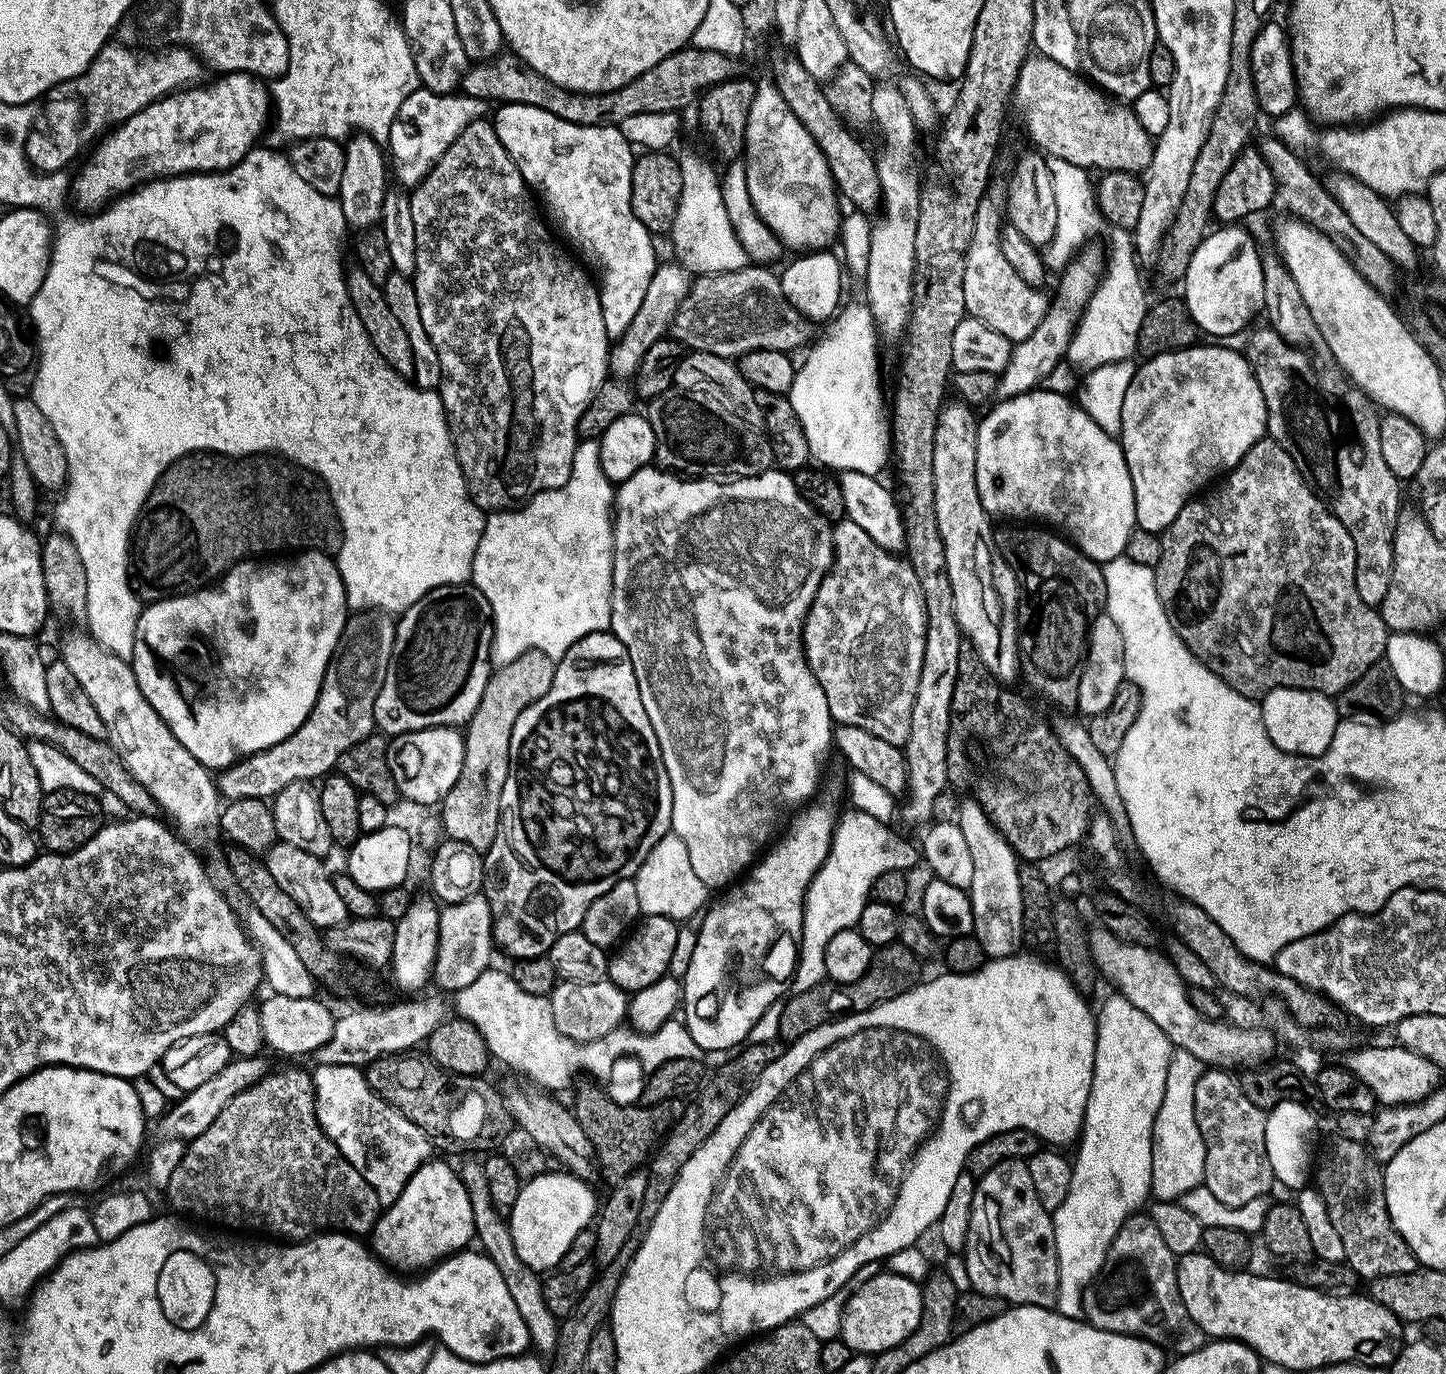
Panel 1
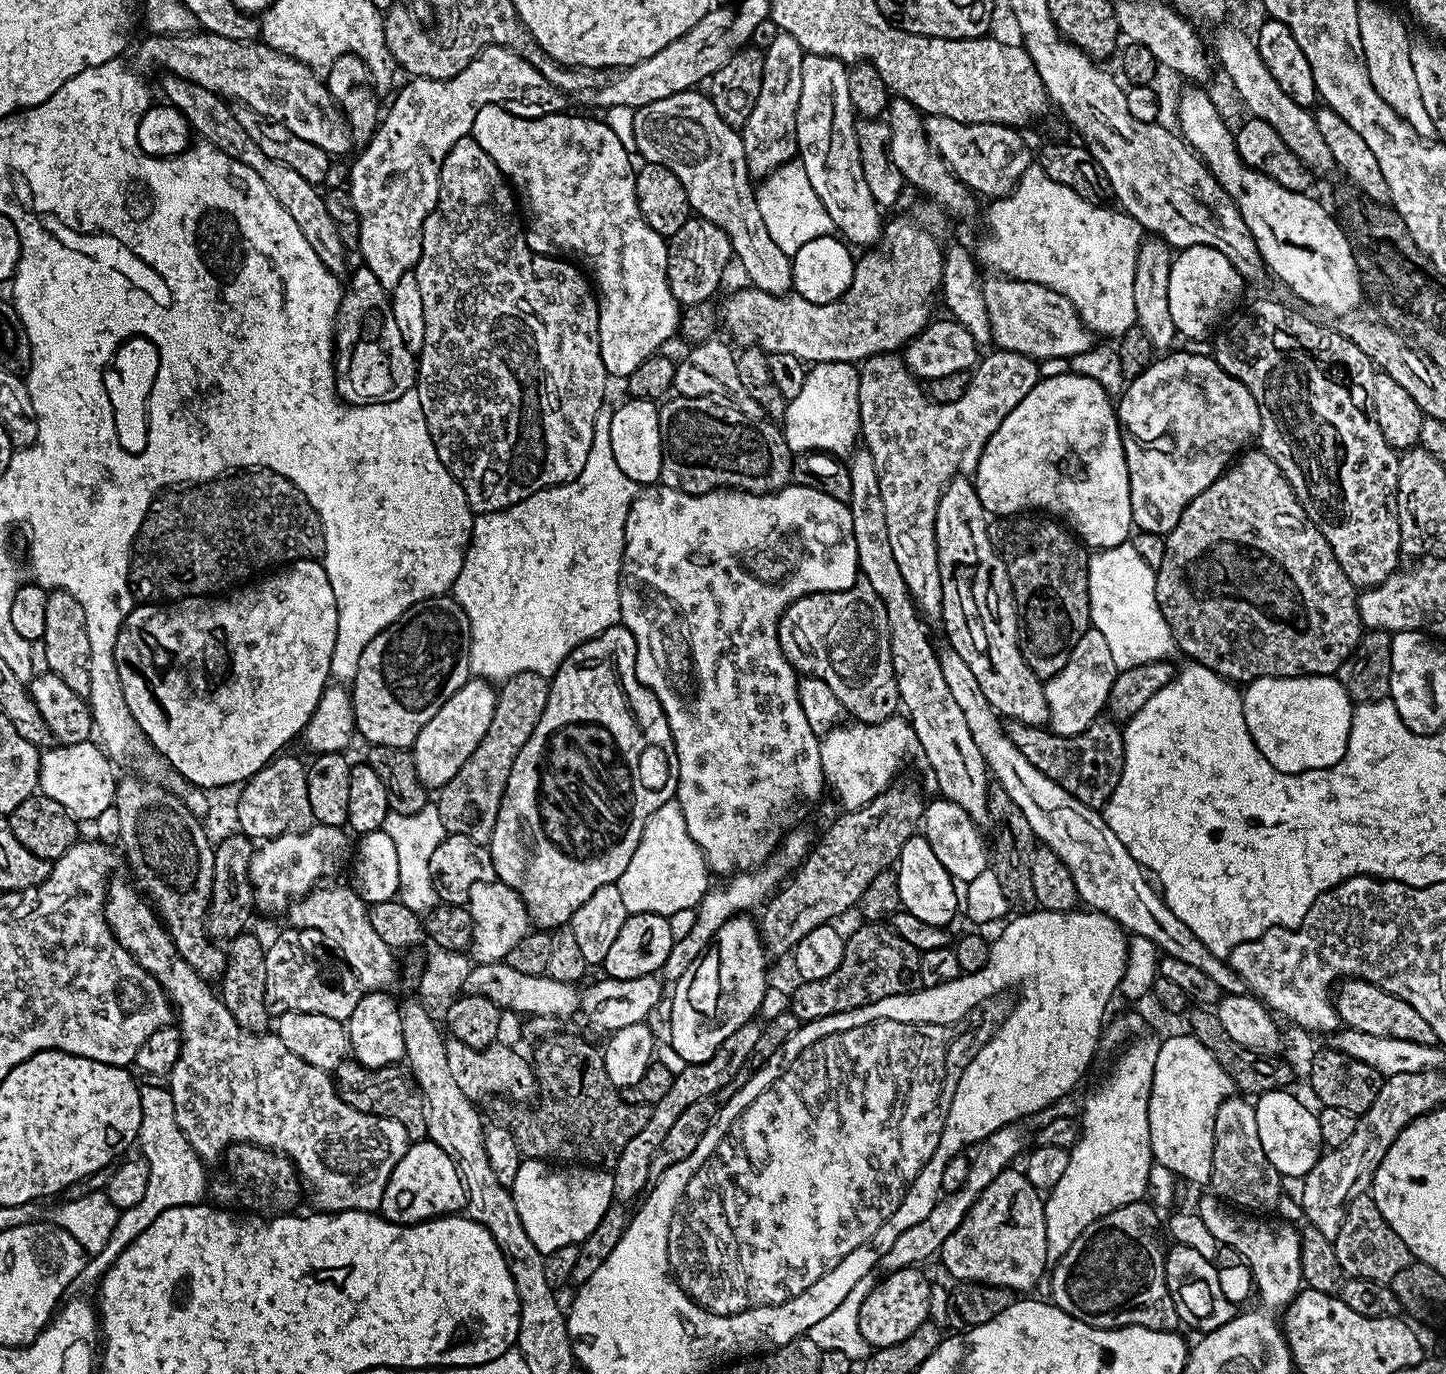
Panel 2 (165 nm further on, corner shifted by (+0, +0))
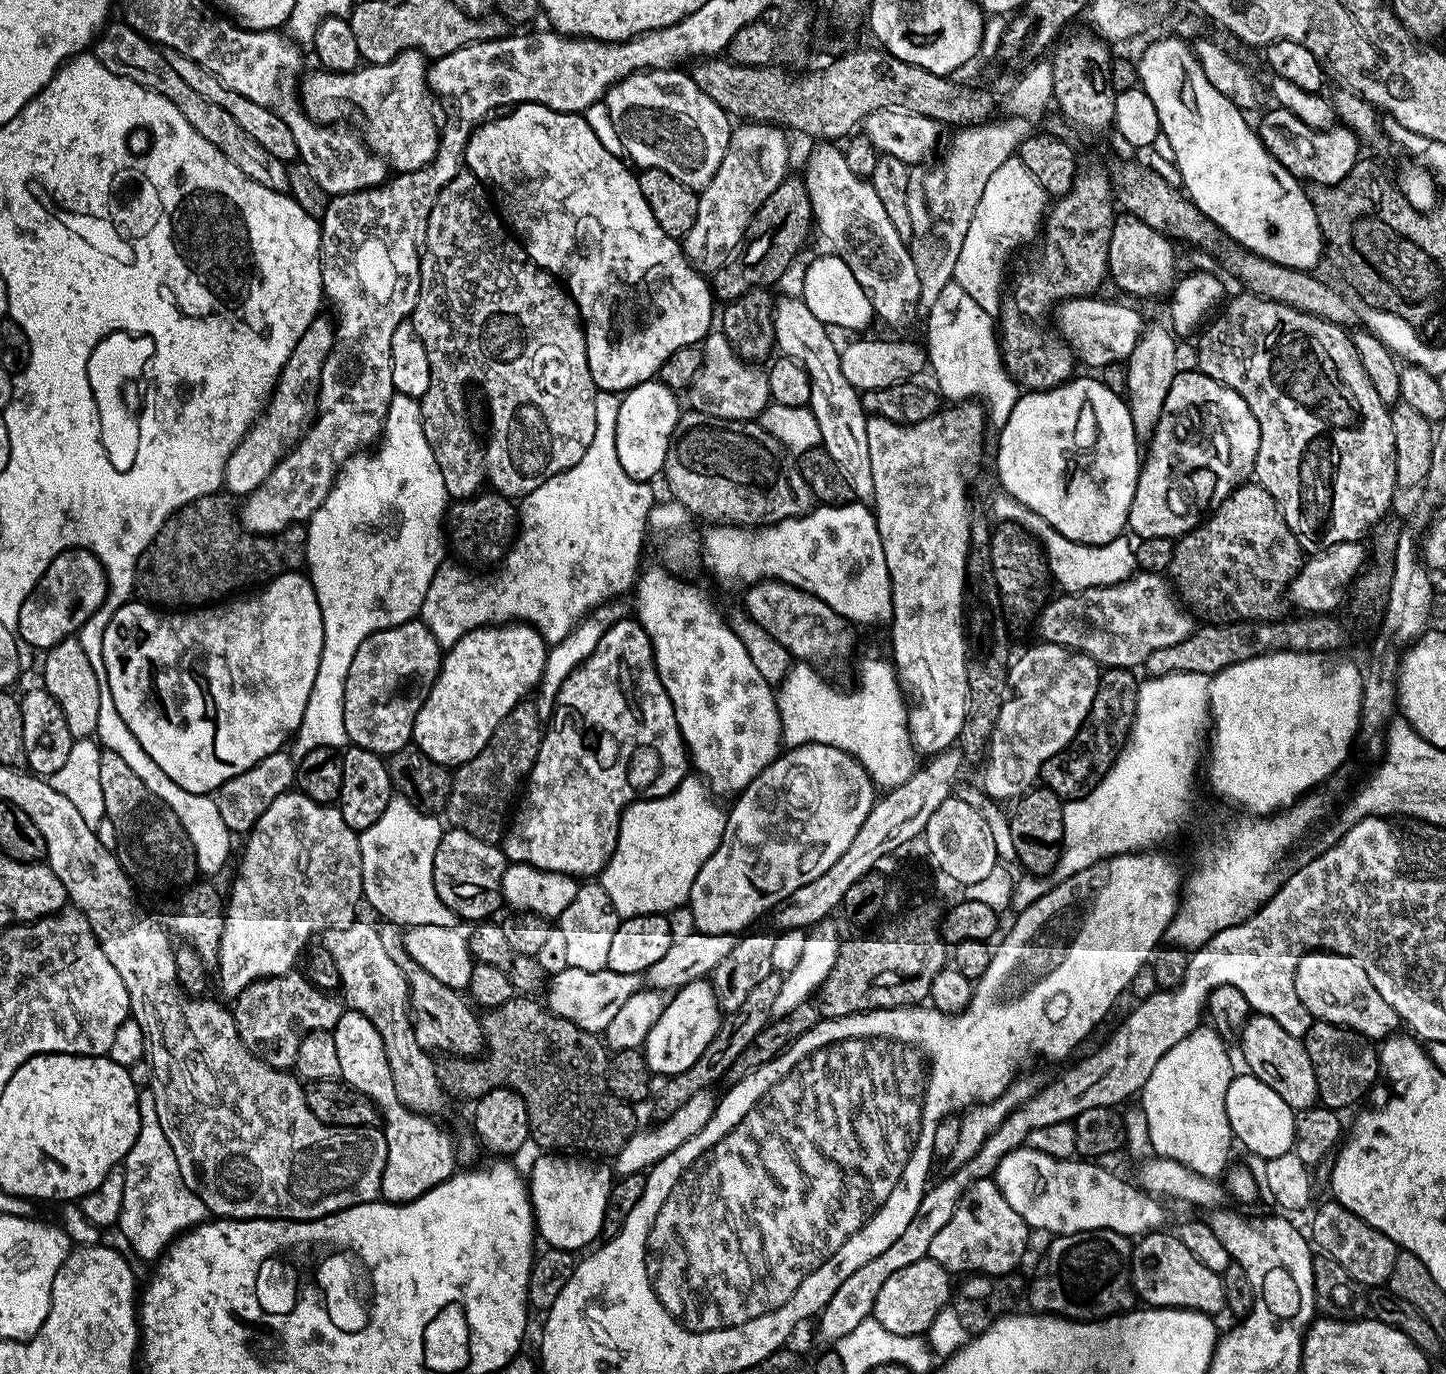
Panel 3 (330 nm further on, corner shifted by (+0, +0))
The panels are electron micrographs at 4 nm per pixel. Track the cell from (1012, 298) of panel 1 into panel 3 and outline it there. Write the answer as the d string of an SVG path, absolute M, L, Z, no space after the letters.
M1071 296L1069 300L1061 300L1057 303L1054 309L1054 320L1056 316L1056 324L1054 323L1055 331L1072 347L1072 355L1076 357L1081 365L1089 364L1092 368L1104 368L1107 364L1116 364L1119 362L1127 361L1128 355L1134 350L1134 346L1140 341L1140 334L1146 327L1146 320L1140 317L1140 312L1136 308L1131 308L1128 304L1115 304L1112 300L1096 300L1092 296Z

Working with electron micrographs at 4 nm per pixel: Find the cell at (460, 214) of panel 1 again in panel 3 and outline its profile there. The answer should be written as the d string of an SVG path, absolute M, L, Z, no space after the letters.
M461 170L456 173L438 194L434 206L430 210L428 228L424 232L422 255L420 257L420 293L416 299L416 309L412 311L410 323L418 330L418 338L422 338L422 346L426 350L426 358L430 358L430 386L426 394L419 397L422 430L426 434L426 442L430 442L430 450L434 450L434 458L438 462L438 470L442 470L442 482L446 482L446 490L453 501L466 500L481 491L480 472L476 469L476 440L468 429L468 412L464 409L464 391L468 384L477 384L488 399L488 416L492 419L492 429L488 432L488 445L484 448L484 472L488 475L491 491L509 498L523 498L530 490L538 490L546 478L554 478L554 474L570 470L570 466L578 463L582 454L586 454L590 442L594 442L594 426L596 411L594 398L598 391L590 374L590 366L586 358L585 325L581 322L581 309L568 295L565 285L557 277L544 268L538 267L529 260L527 251L506 227L505 221L495 211L487 208L490 196L485 185L472 172Z

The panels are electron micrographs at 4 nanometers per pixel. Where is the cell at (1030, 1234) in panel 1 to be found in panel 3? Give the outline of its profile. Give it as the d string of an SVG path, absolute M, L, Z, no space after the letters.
M995 1179L977 1180L964 1191L950 1222L938 1230L934 1242L930 1242L927 1259L941 1264L949 1274L976 1273L1002 1276L1013 1271L1012 1268L1024 1256L1028 1248L1028 1223L1006 1202Z

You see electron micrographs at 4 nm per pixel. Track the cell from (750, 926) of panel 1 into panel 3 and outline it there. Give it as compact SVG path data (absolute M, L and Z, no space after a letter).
M707 979L695 980L685 988L675 989L671 999L665 1003L658 1022L654 1022L642 1045L648 1071L660 1078L677 1076L682 1074L682 1070L690 1070L690 1066L702 1058L706 1046L710 1046L722 1019L720 1004Z

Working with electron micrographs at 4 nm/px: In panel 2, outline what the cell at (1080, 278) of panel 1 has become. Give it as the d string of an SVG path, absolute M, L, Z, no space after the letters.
M1004 349L992 352L977 363L962 398L950 403L933 401L917 377L909 371L903 357L897 353L871 356L861 363L858 370L861 439L872 456L874 470L878 470L878 490L882 490L882 502L886 505L886 531L890 534L890 546L894 549L894 562L898 562L898 570L902 570L902 578L908 593L916 601L917 609L929 621L941 619L942 578L938 570L934 522L944 487L955 476L975 473L985 444L1002 424L1002 419L1040 381L1039 363L1032 357Z

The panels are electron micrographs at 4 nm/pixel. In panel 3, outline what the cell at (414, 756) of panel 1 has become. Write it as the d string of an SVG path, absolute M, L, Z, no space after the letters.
M523 622L485 626L465 634L453 648L443 653L440 676L428 691L426 702L422 702L418 718L414 718L411 743L420 748L422 754L445 766L459 766L474 758L474 754L490 742L490 734L494 734L502 718L506 718L506 714L527 697L524 695L531 688L533 691L539 685L548 649L549 645L540 637L539 630Z

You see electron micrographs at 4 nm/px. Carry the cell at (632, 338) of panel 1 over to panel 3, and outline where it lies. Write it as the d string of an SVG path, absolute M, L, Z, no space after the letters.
M765 121L739 124L733 127L726 154L714 178L699 191L694 225L682 238L684 255L692 267L702 274L716 272L734 255L745 240L746 226L751 222L753 214L787 179L790 170L790 148L783 127Z

